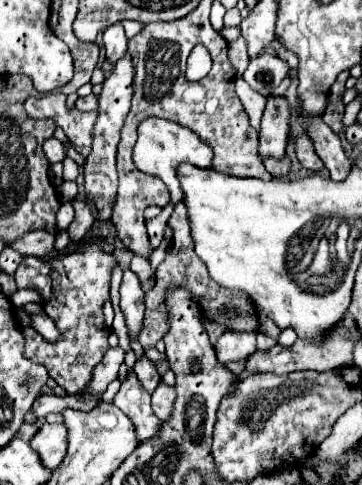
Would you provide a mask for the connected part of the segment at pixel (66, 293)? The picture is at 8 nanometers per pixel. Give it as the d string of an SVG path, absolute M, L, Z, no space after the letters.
M84 245L78 253L60 255L52 263L52 295L44 303L44 311L56 323L60 331L60 339L56 343L46 341L32 327L23 328L24 357L32 363L44 365L48 369L48 377L52 377L66 393L74 395L86 389L92 379L94 367L102 361L104 353L110 349L104 319L100 319L102 305L110 299L110 269L116 257L104 253L96 245Z

